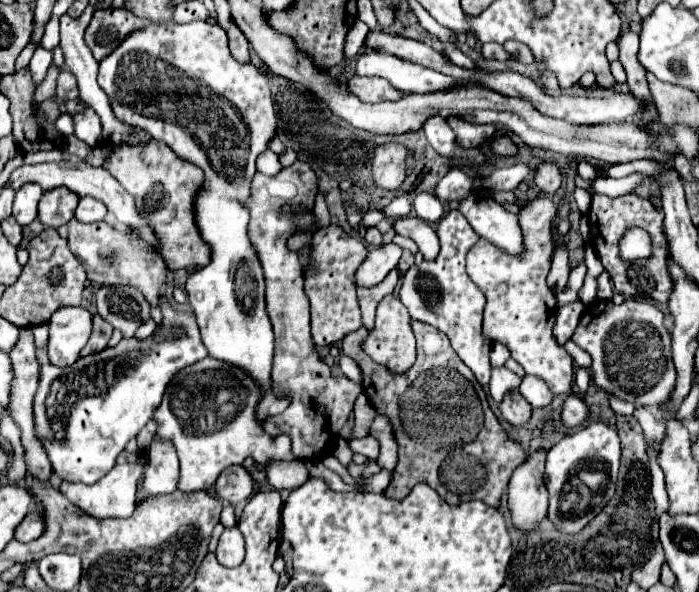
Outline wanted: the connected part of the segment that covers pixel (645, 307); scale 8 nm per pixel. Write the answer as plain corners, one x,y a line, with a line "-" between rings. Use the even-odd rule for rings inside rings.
628,298
620,306
610,300
590,304
574,330
572,340
592,358
592,382
636,406
658,406
672,400
676,368
672,364
672,336
664,326
664,314
646,302

